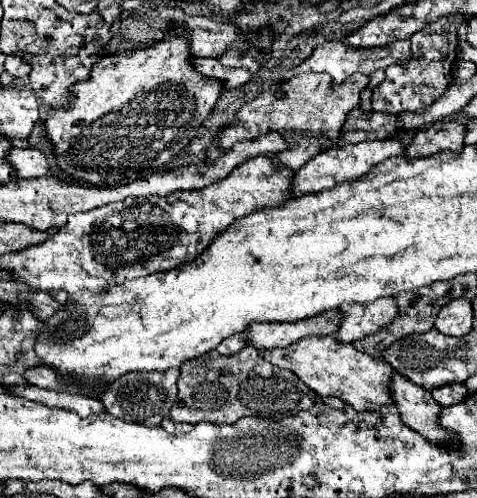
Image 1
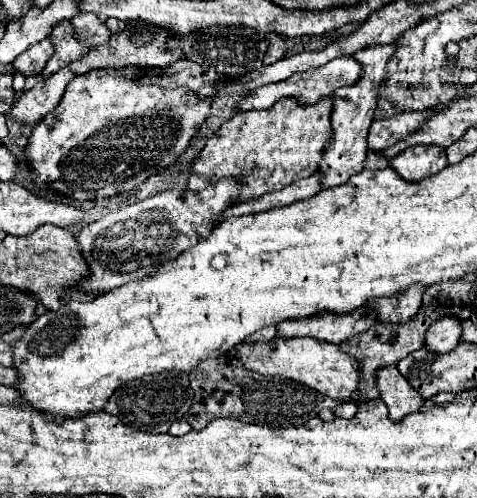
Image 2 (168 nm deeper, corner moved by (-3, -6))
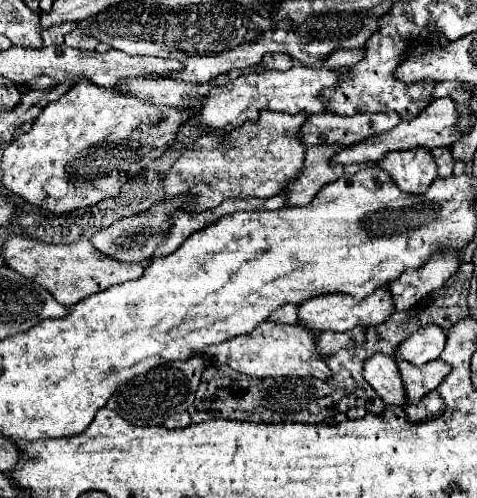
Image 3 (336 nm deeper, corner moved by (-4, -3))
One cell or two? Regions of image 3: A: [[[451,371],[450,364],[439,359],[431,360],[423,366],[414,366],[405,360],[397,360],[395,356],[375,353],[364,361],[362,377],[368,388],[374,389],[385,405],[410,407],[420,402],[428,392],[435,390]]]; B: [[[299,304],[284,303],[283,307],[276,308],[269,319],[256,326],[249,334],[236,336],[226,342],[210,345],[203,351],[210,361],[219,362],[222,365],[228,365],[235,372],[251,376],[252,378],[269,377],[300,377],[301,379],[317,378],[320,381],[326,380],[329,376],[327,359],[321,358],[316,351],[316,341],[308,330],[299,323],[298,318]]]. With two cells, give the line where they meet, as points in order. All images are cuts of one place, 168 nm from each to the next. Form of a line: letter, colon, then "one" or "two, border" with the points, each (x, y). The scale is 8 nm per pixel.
A: two, border (398, 360), (396, 365), (403, 386), (406, 406)
B: two, border (269, 319), (280, 324), (298, 323)

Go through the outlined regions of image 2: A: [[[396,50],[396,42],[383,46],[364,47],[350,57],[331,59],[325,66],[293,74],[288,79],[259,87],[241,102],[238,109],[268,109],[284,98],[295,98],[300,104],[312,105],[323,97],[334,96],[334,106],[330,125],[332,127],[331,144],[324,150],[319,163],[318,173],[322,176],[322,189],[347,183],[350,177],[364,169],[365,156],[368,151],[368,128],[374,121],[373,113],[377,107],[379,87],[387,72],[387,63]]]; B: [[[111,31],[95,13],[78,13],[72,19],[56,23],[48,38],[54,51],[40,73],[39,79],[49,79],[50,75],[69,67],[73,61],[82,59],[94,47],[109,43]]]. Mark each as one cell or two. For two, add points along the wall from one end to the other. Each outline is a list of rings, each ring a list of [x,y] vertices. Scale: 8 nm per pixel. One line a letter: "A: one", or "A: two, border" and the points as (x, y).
A: two, border (351, 56), (362, 66), (362, 73), (353, 83), (348, 86), (341, 86), (334, 95)
B: two, border (70, 19), (74, 32), (90, 48)

